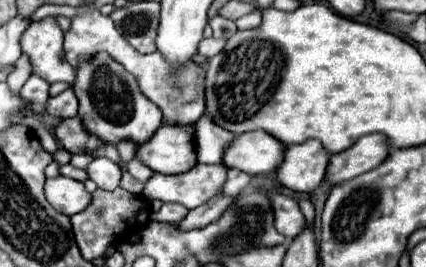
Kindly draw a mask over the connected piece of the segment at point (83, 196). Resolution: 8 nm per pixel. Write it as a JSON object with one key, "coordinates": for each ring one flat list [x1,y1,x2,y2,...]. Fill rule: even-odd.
{"coordinates":[[67,176,47,178,45,198,57,212,61,212,65,216,73,216,73,214,85,210,91,202,91,194,85,190,83,182,77,182]]}

